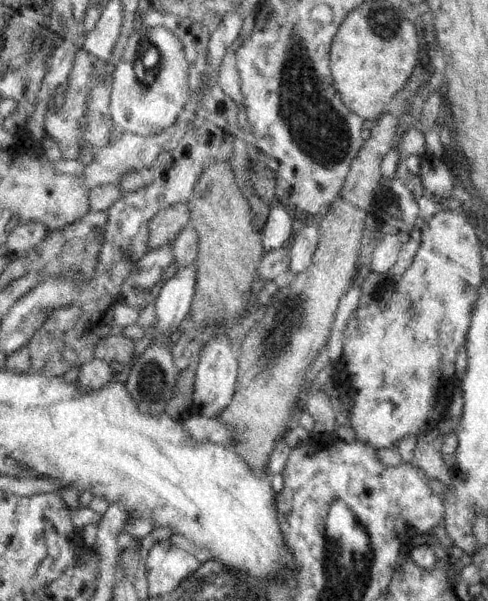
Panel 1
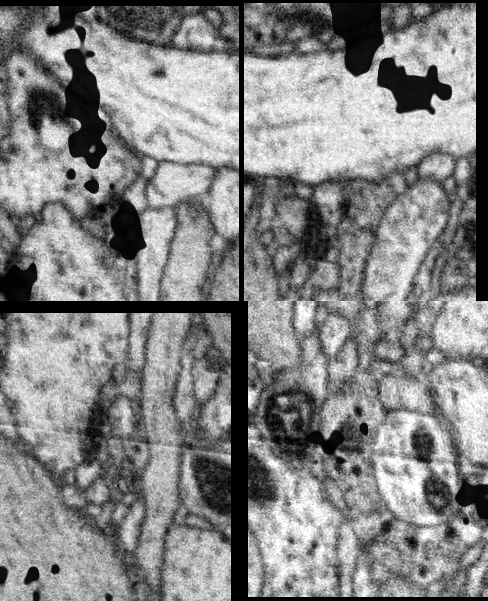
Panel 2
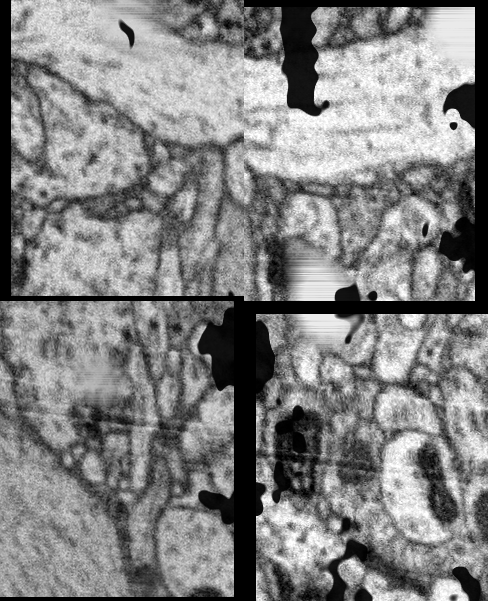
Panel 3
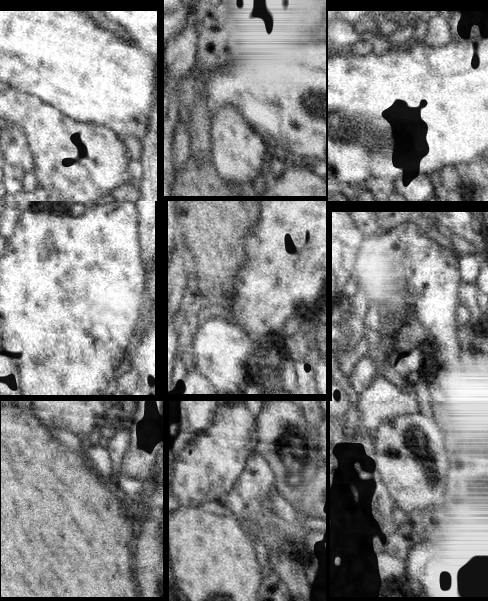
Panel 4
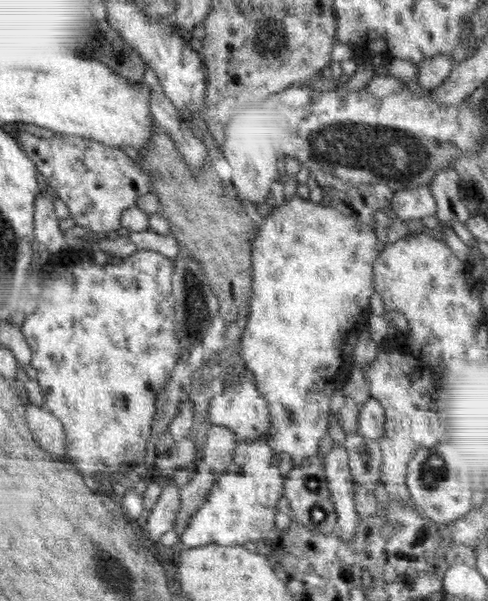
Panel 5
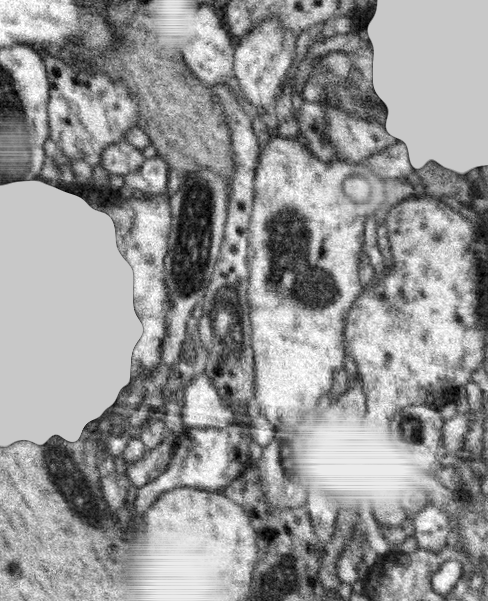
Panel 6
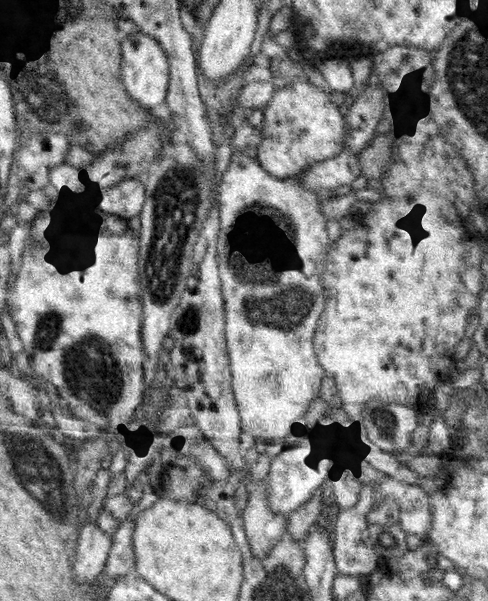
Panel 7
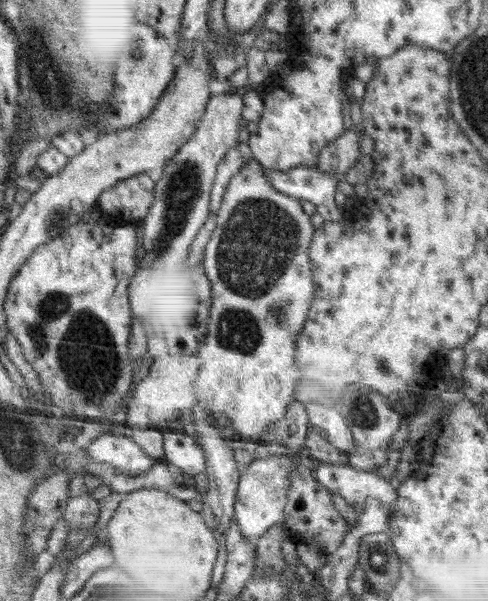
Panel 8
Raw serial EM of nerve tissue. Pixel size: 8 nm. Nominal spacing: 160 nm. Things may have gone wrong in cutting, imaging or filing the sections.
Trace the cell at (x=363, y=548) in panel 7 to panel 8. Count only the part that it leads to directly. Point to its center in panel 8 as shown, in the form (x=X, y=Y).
(x=354, y=486)

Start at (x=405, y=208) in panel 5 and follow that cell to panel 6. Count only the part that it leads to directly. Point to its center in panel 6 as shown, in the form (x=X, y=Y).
(x=396, y=161)

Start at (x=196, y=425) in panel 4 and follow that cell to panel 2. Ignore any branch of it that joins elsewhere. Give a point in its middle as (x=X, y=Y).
(x=206, y=373)

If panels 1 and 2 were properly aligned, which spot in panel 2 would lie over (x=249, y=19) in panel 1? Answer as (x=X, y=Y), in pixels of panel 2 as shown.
(x=350, y=559)

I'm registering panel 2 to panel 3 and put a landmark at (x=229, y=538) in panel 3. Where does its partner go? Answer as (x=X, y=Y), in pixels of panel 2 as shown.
(x=225, y=555)

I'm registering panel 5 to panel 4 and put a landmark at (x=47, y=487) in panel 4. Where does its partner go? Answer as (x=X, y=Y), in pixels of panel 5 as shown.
(x=85, y=539)

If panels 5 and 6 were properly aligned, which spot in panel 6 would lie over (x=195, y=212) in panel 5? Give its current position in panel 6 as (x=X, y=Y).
(x=204, y=158)

